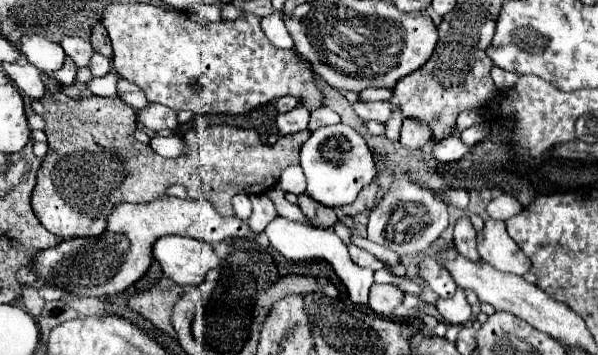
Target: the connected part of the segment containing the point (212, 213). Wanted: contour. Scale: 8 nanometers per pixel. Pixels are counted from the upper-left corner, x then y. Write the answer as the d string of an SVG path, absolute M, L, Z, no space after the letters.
M163 197L151 203L119 203L107 217L107 229L103 235L67 239L57 247L41 251L35 257L37 261L33 263L33 271L43 283L47 281L55 287L61 285L63 289L83 297L115 295L145 275L153 259L151 247L163 235L187 235L213 245L225 239L249 237L255 233L249 229L247 221L237 219L235 215L225 217L217 213L217 209L205 199L195 201Z

